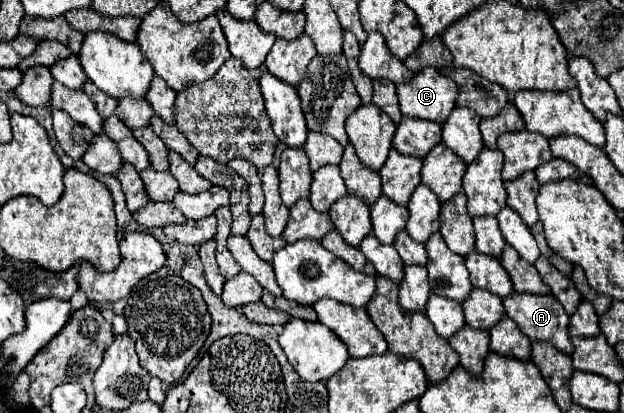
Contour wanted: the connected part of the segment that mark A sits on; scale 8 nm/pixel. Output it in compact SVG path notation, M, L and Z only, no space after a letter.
M512 292L502 302L504 302L504 308L506 308L506 314L518 324L518 328L530 340L548 342L554 348L558 348L560 352L564 352L564 354L570 354L574 350L574 346L570 342L570 336L568 336L568 318L570 316L564 312L562 304L552 294L538 296L538 294L518 294L518 292Z

